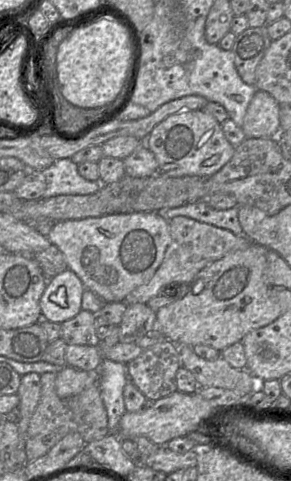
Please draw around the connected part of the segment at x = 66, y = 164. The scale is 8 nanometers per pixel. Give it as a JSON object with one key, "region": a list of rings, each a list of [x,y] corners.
{"region":[[[71,158],[55,160],[44,169],[46,189],[42,198],[58,195],[89,195],[97,192],[102,184],[99,181],[88,181],[78,172],[78,165]]]}

